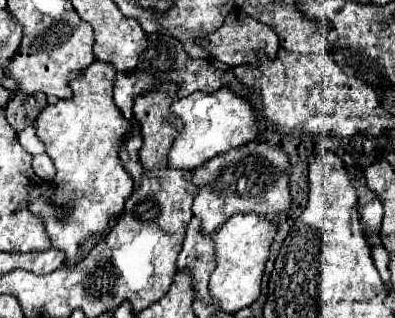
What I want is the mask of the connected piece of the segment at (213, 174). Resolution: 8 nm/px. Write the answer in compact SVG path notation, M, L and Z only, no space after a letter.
M245 143L241 147L229 149L191 171L193 185L199 193L193 199L193 217L201 221L201 233L211 235L213 229L223 225L229 217L237 213L255 213L267 215L269 205L271 213L285 211L291 203L289 195L289 159L279 147L271 147L267 143Z

